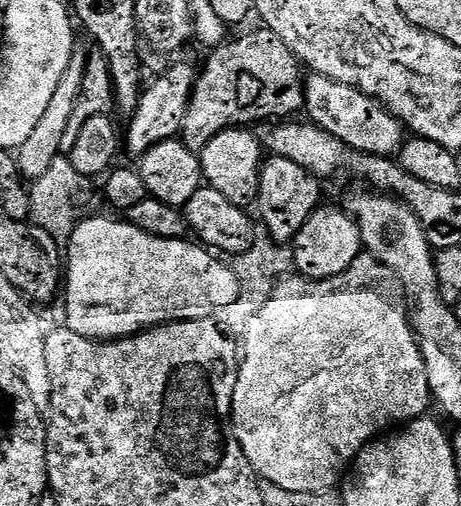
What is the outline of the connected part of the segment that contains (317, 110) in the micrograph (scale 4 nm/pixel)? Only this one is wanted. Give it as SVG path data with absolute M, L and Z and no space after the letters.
M312 73L304 79L304 111L315 127L371 155L395 156L406 139L404 124L376 99L362 93L354 85L342 85L342 81L334 81L325 75Z

